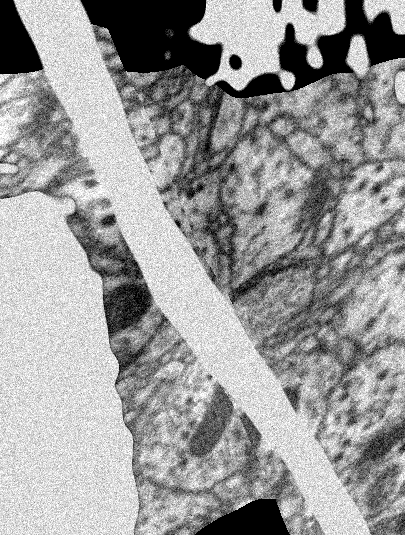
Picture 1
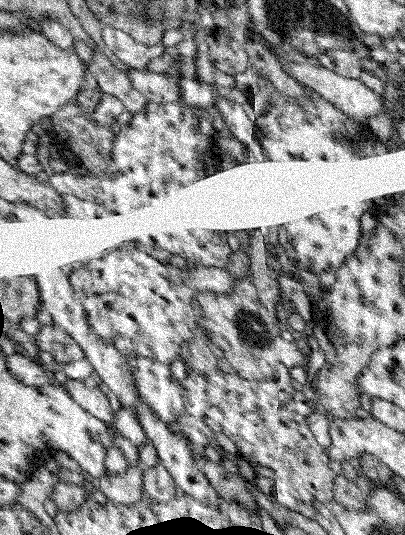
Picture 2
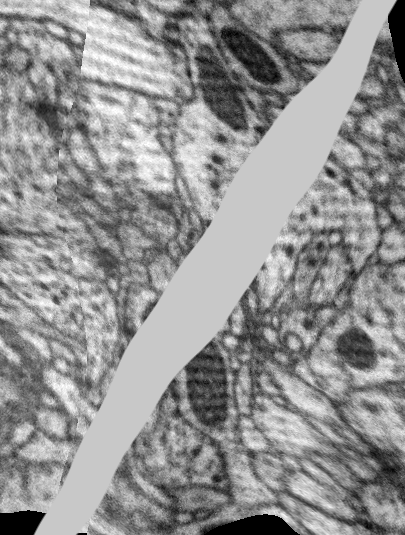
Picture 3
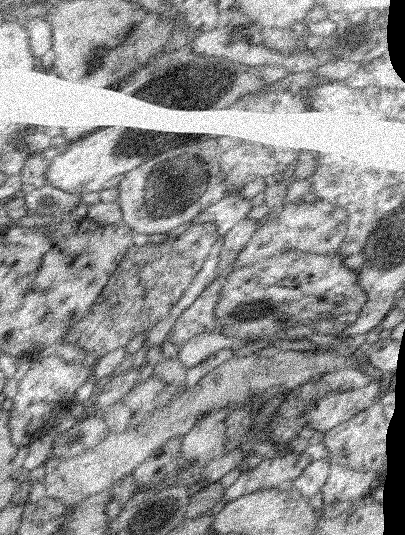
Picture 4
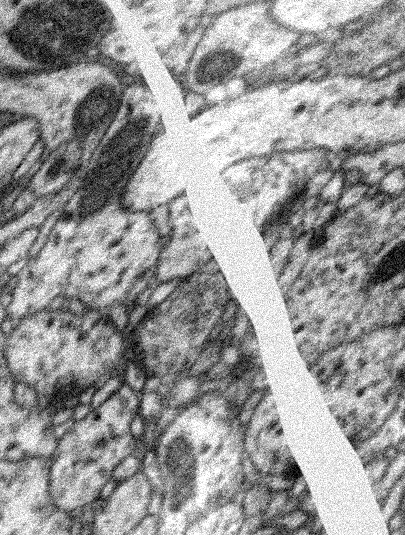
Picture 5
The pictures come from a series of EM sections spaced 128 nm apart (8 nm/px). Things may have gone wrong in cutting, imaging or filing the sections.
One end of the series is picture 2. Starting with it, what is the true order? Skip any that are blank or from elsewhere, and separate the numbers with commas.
2, 3, 5, 1, 4

